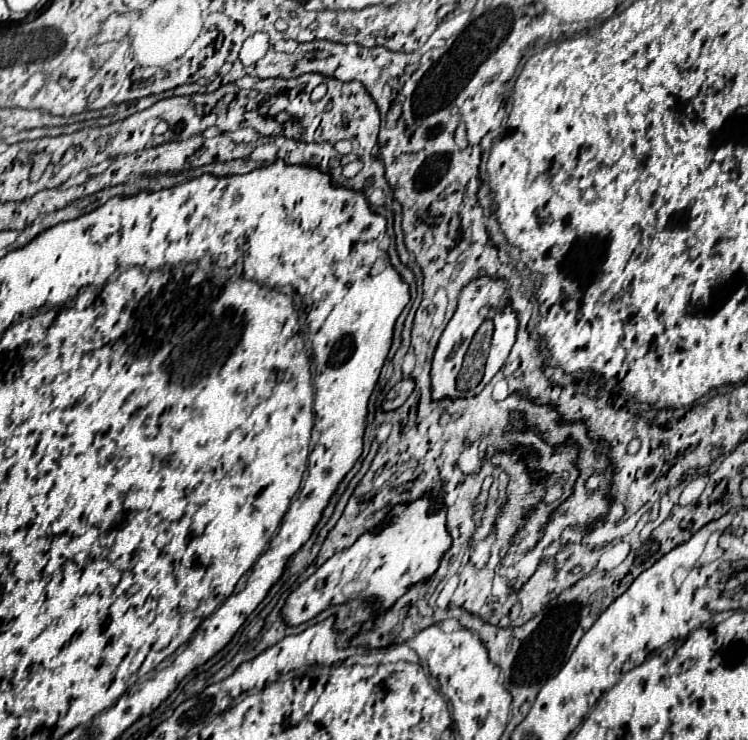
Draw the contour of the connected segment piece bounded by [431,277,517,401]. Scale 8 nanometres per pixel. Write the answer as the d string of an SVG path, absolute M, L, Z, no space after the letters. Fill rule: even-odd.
M479 277L479 279L473 279L463 291L461 291L461 297L459 297L459 307L455 311L455 315L451 317L451 321L447 323L439 343L437 343L437 349L435 349L435 357L433 357L433 367L431 367L431 399L433 401L441 401L441 399L459 399L459 397L473 397L477 395L495 375L497 371L503 367L513 343L515 343L515 335L517 335L517 315L511 311L511 307L507 305L507 295L505 295L505 289L507 289L507 283L503 279L489 279L489 277ZM491 319L495 329L493 329L493 341L491 341L491 353L487 357L487 363L485 363L485 377L481 381L481 385L477 387L477 391L467 391L467 393L461 393L455 389L455 379L457 379L457 373L461 369L461 363L463 363L463 357L469 349L469 343L475 335L475 331L479 329L479 325L483 321Z

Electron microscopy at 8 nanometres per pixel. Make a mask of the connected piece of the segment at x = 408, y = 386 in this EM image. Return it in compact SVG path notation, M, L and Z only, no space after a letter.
M401 379L395 387L393 387L393 391L395 391L395 395L397 395L397 405L403 405L405 401L407 401L407 397L411 395L411 391L413 391L413 379Z

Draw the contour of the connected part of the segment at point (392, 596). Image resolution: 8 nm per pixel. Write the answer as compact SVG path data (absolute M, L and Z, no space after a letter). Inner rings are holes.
M425 495L411 505L397 505L391 511L391 519L391 523L379 525L377 533L365 533L355 541L355 545L335 553L309 579L305 579L287 597L281 609L283 621L287 625L301 625L319 615L323 609L345 603L347 599L381 597L381 601L385 601L385 609L389 609L389 605L393 605L393 601L399 599L409 585L429 579L437 571L445 549L451 545L451 537L445 529L445 507Z

